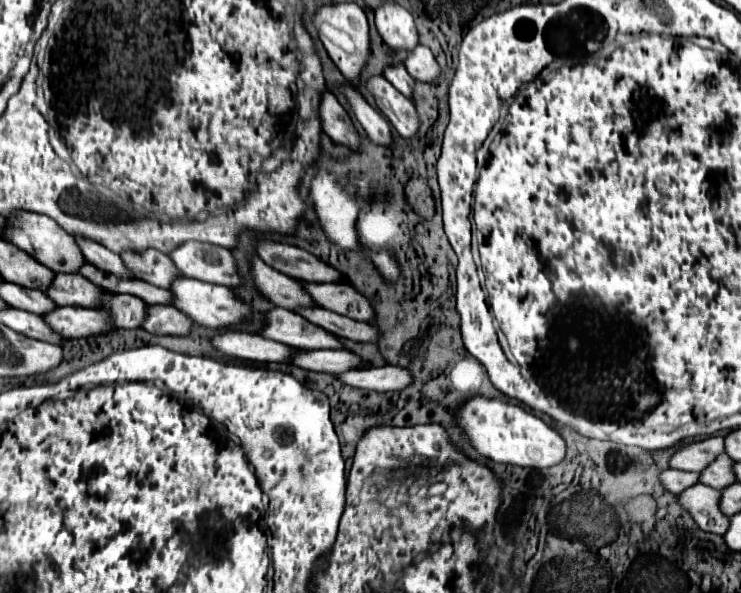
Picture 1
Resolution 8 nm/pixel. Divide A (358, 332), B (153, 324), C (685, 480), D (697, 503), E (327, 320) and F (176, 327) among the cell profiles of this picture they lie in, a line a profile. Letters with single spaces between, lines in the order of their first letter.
A E
B F
C
D

